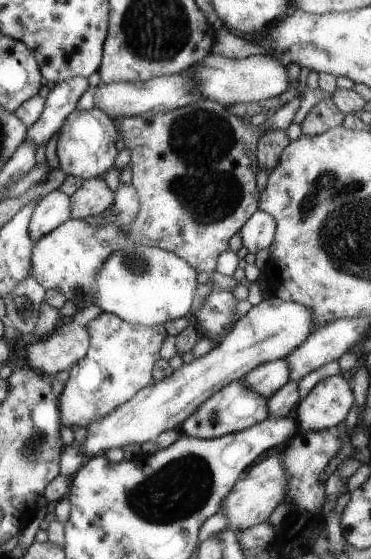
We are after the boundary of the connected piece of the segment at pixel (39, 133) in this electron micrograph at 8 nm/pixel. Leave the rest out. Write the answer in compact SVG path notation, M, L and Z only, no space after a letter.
M74 77L57 83L45 98L42 115L29 126L25 139L36 143L36 147L46 145L56 134L64 119L76 110L76 103L89 88L87 77Z

